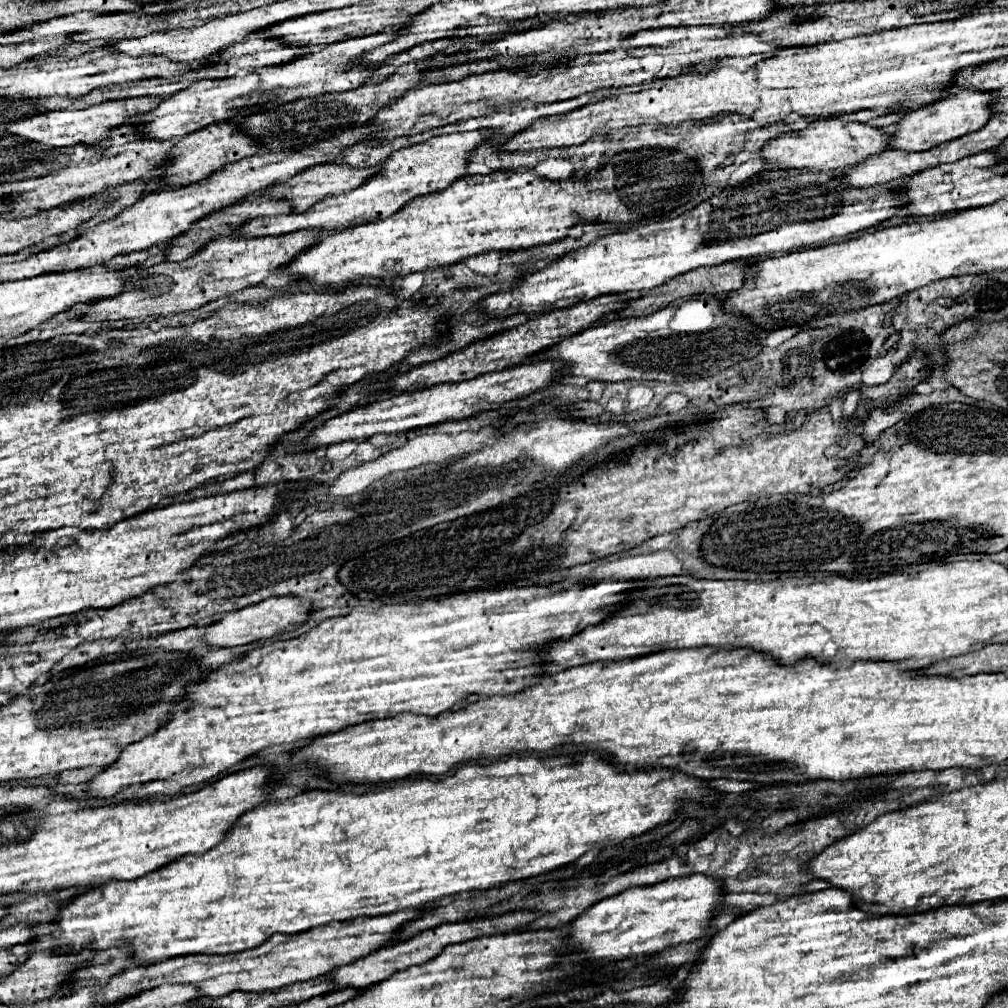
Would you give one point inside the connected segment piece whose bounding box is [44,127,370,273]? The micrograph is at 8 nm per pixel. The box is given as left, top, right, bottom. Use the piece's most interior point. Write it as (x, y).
(157, 217)

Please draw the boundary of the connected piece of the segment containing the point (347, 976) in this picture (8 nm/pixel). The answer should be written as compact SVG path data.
M512 911L512 913L504 913L504 915L498 915L498 917L478 917L478 919L472 919L472 921L458 921L458 923L444 923L444 925L438 925L434 929L426 929L422 931L420 935L408 939L408 941L400 941L400 943L394 943L394 945L386 945L354 963L348 963L348 965L342 965L338 969L332 971L332 983L336 987L352 987L352 989L362 989L362 987L368 987L370 983L376 983L376 981L382 981L386 977L390 977L394 971L402 971L406 967L412 967L412 965L418 965L418 963L424 963L426 959L432 959L434 955L438 955L446 945L450 943L462 943L466 939L476 939L476 937L482 937L482 935L496 935L496 933L510 933L510 931L516 931L516 929L522 929L526 927L530 921L534 921L538 917L538 913L530 913L530 911Z

